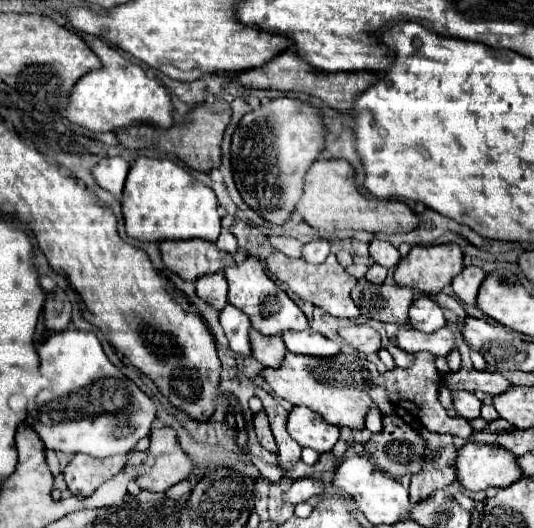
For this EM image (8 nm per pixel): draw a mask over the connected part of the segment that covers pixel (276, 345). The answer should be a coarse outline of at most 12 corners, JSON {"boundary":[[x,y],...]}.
{"boundary":[[250,331],[252,357],[264,367],[280,367],[286,355],[282,335]]}

